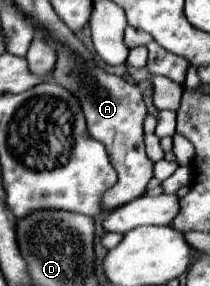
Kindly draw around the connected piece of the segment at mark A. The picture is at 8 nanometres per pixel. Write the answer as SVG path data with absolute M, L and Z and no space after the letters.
M58 50L58 62L54 68L54 82L62 84L64 88L70 88L70 92L78 94L82 102L82 110L86 116L88 132L106 144L108 156L112 166L118 172L118 182L114 188L106 192L104 198L104 210L118 208L146 192L146 186L152 178L152 162L146 158L144 152L144 118L148 116L146 104L142 100L144 84L132 86L124 82L122 78L108 74L102 66L82 66L82 62L70 62L62 50Z

